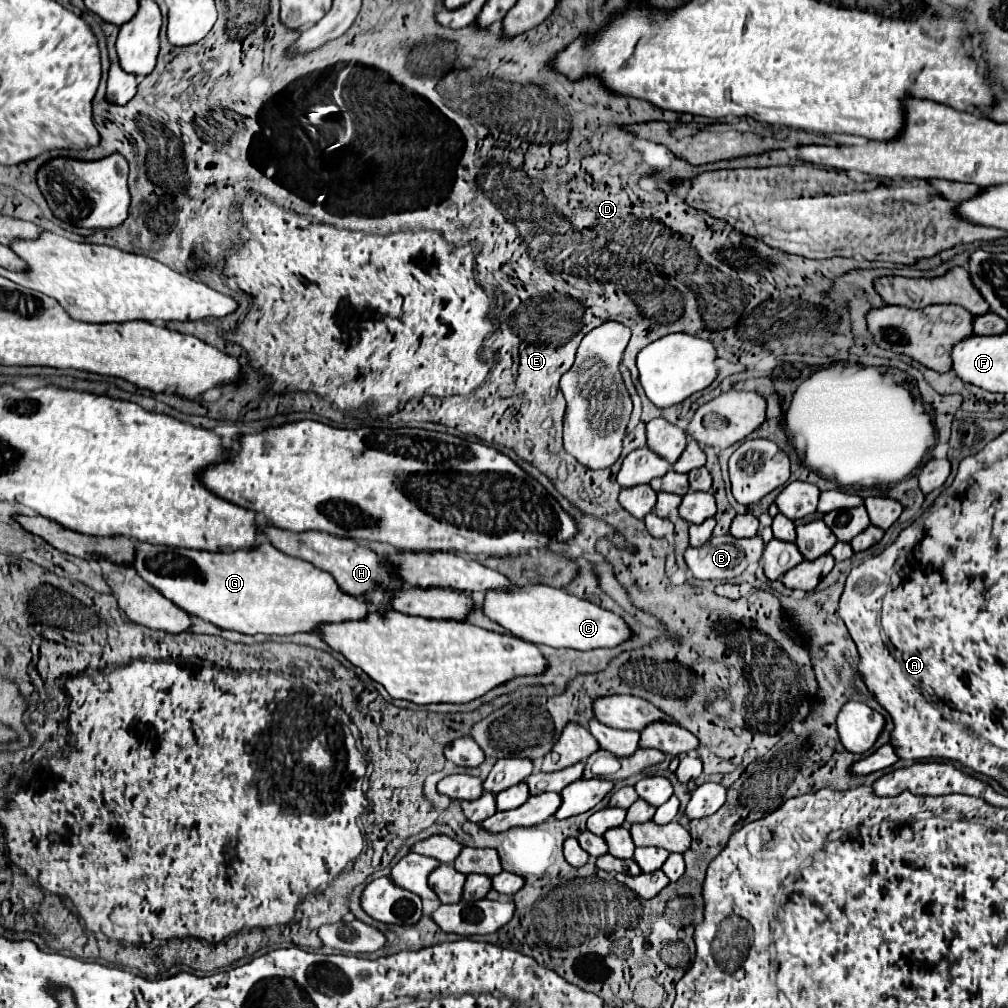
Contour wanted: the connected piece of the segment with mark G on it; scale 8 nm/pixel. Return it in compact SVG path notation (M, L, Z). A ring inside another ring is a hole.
M268 541L258 549L234 553L138 543L134 567L144 581L186 613L246 635L318 633L324 623L360 621L368 615L368 603L344 593L330 573L274 549Z

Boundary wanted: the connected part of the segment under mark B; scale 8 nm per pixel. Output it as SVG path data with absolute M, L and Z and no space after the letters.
M732 535L710 537L702 547L688 547L684 561L696 579L728 581L738 577L748 563L762 557L764 541L760 535L736 539Z

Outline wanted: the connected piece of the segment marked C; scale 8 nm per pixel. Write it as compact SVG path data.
M548 585L516 587L510 591L486 591L484 613L524 641L558 649L566 647L576 651L592 651L600 647L616 647L634 635L626 621L616 613L602 609L592 601L578 599L564 589L554 589Z

